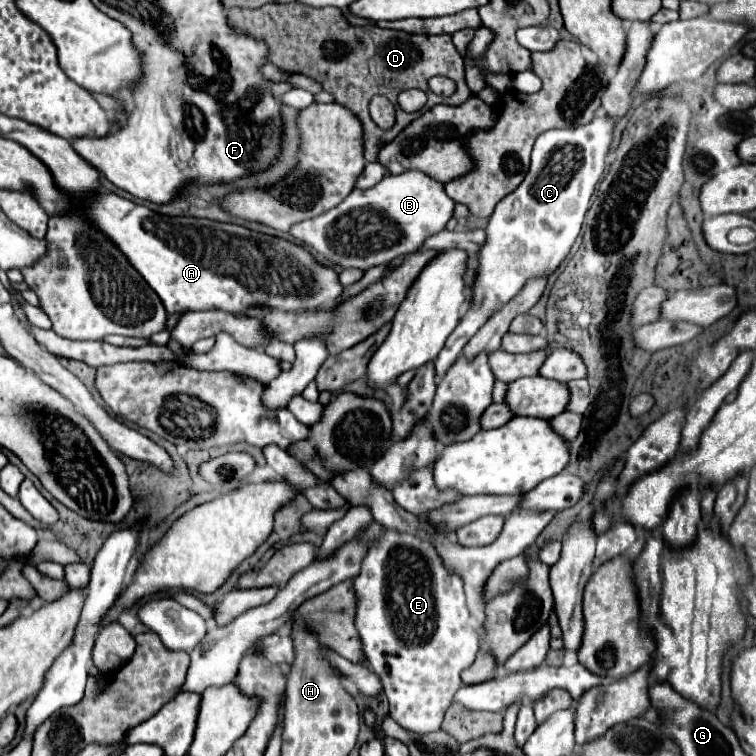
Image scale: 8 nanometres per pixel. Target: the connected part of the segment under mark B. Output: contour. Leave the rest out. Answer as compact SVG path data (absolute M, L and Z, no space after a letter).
M409 170L409 172L397 174L397 176L385 176L379 184L375 184L369 190L355 188L339 206L335 206L333 210L329 210L321 216L295 224L289 230L289 234L291 234L293 242L311 250L313 256L323 264L331 264L335 268L367 270L367 268L391 262L393 258L397 258L397 254L417 252L417 246L421 246L421 242L425 242L425 238L445 230L445 224L453 216L453 208L455 208L455 202L445 194L445 184L437 182L431 176L425 176L419 170Z

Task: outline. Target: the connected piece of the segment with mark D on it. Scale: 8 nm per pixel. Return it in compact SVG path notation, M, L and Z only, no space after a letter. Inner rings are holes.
M299 2L293 4L265 4L261 8L249 10L249 8L231 8L229 10L229 22L241 30L245 30L247 34L261 38L269 44L269 60L279 66L281 70L287 72L297 72L297 74L305 74L311 76L315 80L319 80L323 84L323 90L331 92L339 104L343 104L345 108L349 108L353 114L357 114L363 122L365 128L365 160L367 162L375 162L379 148L383 144L389 144L393 138L397 138L397 134L409 126L415 118L419 118L423 114L423 110L433 108L435 104L447 104L447 106L461 106L463 102L467 102L473 92L467 88L465 84L465 76L463 76L463 60L457 52L457 48L451 42L451 36L441 34L441 36L429 36L429 34L407 34L407 32L397 32L397 30L381 30L375 24L367 24L367 26L351 26L345 18L345 14L337 8L313 8L313 6L305 6ZM433 76L449 76L455 84L457 90L451 96L437 96L429 90L427 80ZM405 88L421 88L427 96L429 102L425 104L423 110L407 114L399 108L397 104L397 94ZM375 96L387 96L393 106L397 108L397 122L391 130L381 130L369 116L369 100Z

